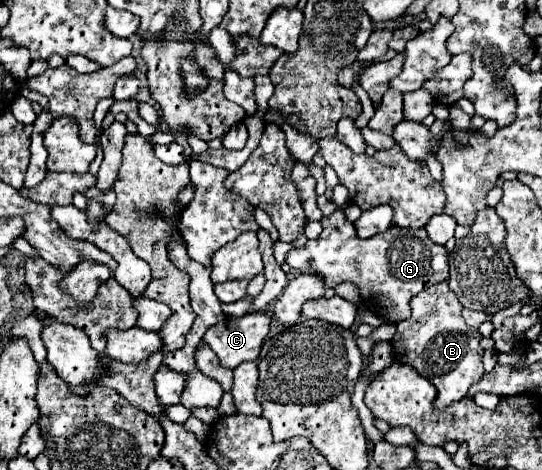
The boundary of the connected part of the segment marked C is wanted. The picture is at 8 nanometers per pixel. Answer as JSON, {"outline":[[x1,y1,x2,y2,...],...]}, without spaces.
{"outline":[[247,313,243,317,225,317,205,333,205,341,219,357,225,369,235,369,243,361,259,357,263,339,271,327,267,313]]}

